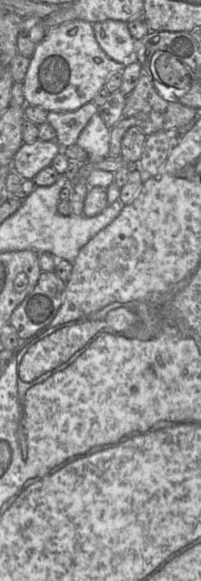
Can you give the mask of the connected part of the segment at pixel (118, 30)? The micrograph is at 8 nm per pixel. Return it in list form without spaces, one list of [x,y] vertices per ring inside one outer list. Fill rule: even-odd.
[[[105,20],[93,23],[95,38],[105,54],[125,66],[135,60],[136,41],[126,22]]]

